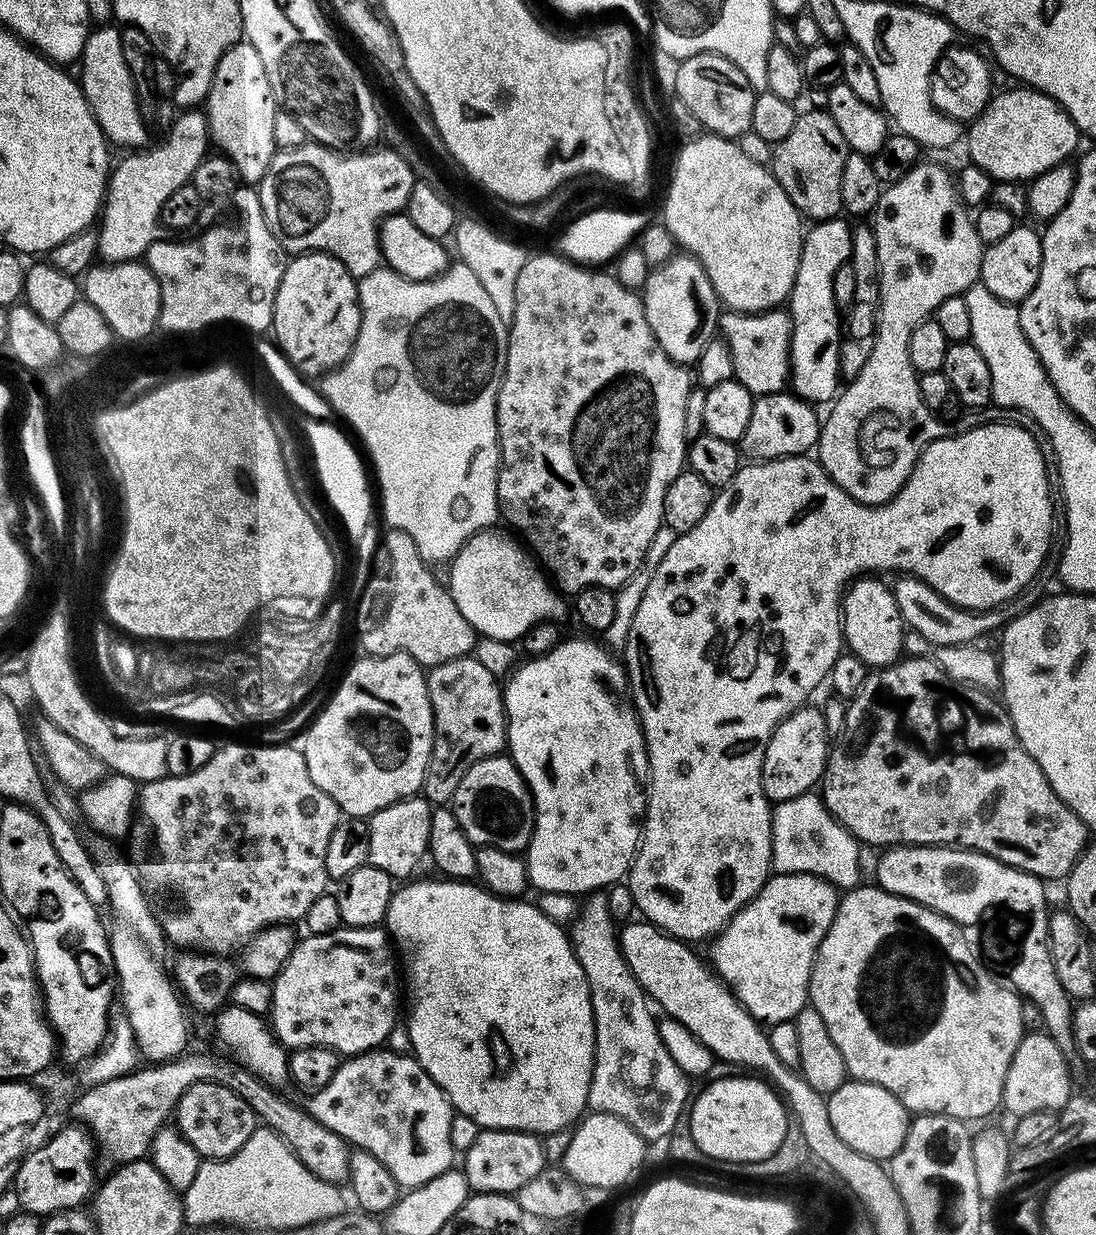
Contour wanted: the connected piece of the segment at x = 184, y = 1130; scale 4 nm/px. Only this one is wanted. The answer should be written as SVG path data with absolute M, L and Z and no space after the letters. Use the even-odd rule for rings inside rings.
M221 1084L190 1086L176 1104L174 1124L182 1139L190 1142L204 1160L225 1160L233 1156L258 1127L256 1115L249 1104L242 1102L234 1090L226 1090L226 1086Z

